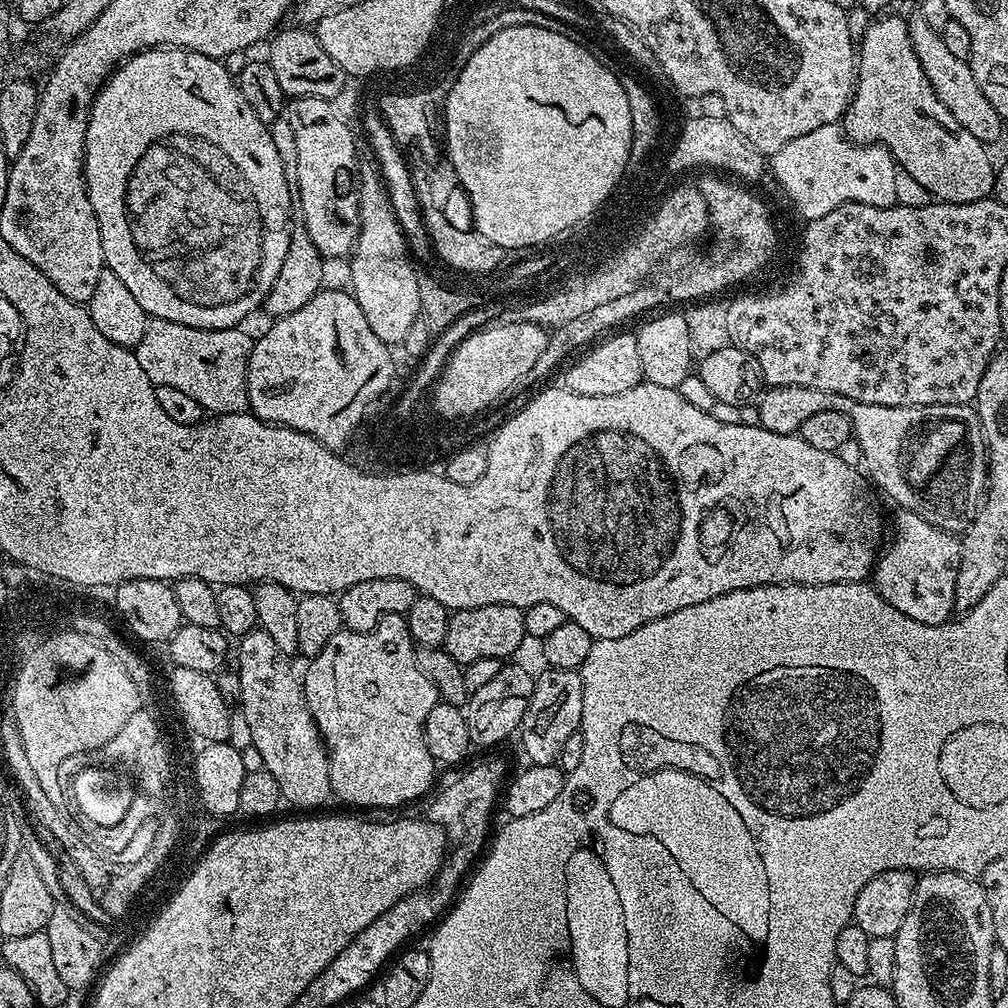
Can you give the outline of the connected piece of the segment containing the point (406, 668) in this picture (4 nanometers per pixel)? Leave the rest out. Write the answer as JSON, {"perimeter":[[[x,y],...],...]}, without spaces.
{"perimeter":[[[384,614],[380,618],[378,626],[374,626],[374,630],[369,632],[349,632],[347,630],[336,632],[334,638],[330,638],[330,642],[326,642],[326,646],[320,653],[311,657],[309,664],[312,665],[305,670],[304,676],[302,672],[302,687],[308,709],[318,726],[321,738],[324,740],[324,747],[328,750],[330,786],[332,787],[332,795],[337,801],[339,799],[345,800],[346,803],[357,804],[360,808],[396,808],[399,804],[408,804],[411,800],[418,799],[419,796],[426,795],[425,797],[427,797],[429,795],[428,787],[432,784],[432,775],[438,771],[438,765],[432,759],[430,750],[426,746],[424,723],[430,710],[434,710],[434,706],[441,703],[441,698],[438,690],[434,690],[434,682],[430,682],[430,678],[426,678],[426,674],[422,674],[416,661],[416,650],[417,645],[408,632],[407,619],[401,614]]]}

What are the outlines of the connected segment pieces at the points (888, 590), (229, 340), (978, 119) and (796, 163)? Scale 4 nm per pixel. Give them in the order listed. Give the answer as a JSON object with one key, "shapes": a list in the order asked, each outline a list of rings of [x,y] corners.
{"shapes":[[[[897,511],[896,533],[887,541],[886,547],[879,553],[874,569],[874,587],[894,610],[902,610],[906,618],[922,622],[926,626],[946,624],[953,619],[956,608],[956,587],[958,586],[958,566],[960,565],[960,536],[947,532],[913,512]]],[[[152,318],[134,351],[152,384],[175,386],[177,390],[183,390],[204,407],[205,413],[225,416],[248,412],[248,359],[254,340],[244,330],[240,326],[195,328]]],[[[919,14],[913,15],[908,20],[908,33],[910,42],[914,46],[914,54],[918,54],[918,62],[922,70],[926,70],[926,78],[930,78],[934,94],[938,94],[938,98],[946,102],[946,110],[950,110],[950,114],[954,114],[954,118],[958,118],[958,122],[962,122],[962,126],[980,141],[985,144],[996,141],[1002,134],[1003,121],[998,110],[990,106],[986,94],[982,94],[982,86],[978,86],[967,60],[956,57],[946,47],[946,42],[942,42],[940,33],[934,31]]],[[[839,123],[818,126],[818,130],[810,130],[810,134],[801,134],[794,142],[786,142],[782,150],[770,157],[770,176],[780,183],[788,200],[804,215],[805,221],[822,218],[822,214],[830,214],[843,204],[865,204],[890,208],[896,204],[894,178],[898,165],[883,144],[856,144],[844,135]]]]}

